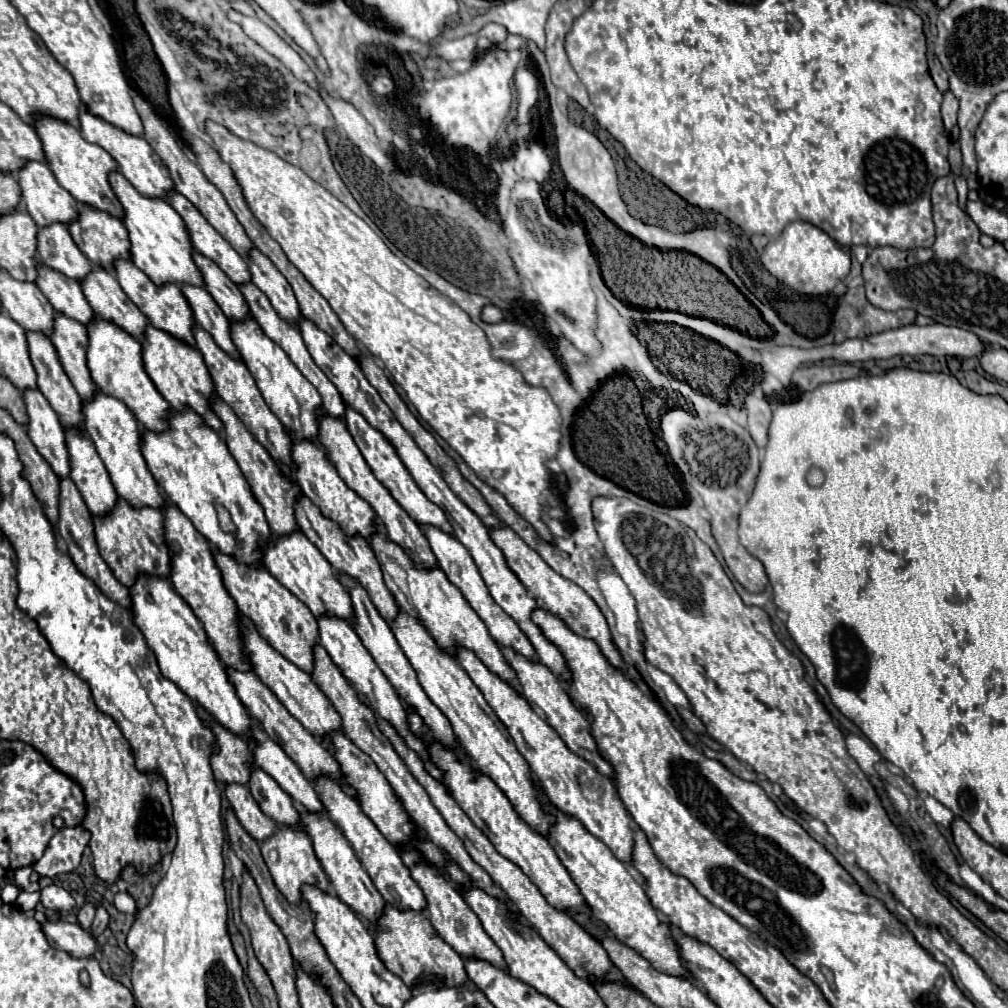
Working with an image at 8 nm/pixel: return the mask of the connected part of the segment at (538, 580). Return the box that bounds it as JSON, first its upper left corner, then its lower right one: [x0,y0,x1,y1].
[489,524,623,668]

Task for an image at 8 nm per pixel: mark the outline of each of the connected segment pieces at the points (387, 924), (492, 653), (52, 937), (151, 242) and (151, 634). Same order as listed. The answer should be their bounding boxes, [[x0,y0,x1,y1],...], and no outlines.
[[369,904,469,986],[371,526,515,682],[41,922,97,958],[109,172,203,286],[129,574,251,736]]

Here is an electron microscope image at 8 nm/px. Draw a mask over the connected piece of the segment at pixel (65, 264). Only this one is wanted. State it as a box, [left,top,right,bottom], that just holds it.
[37,224,91,280]

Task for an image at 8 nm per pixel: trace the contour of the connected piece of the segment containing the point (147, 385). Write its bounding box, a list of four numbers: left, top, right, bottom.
[87,316,169,430]

